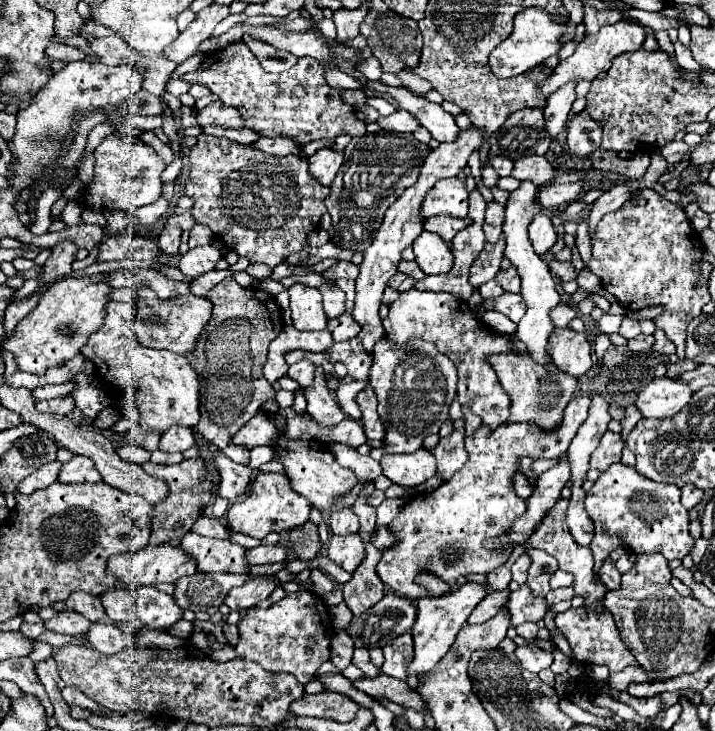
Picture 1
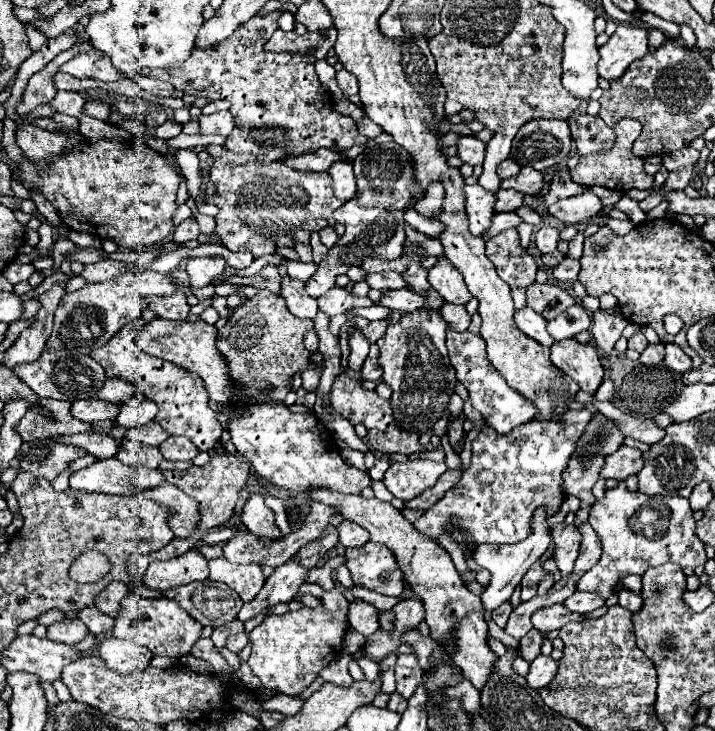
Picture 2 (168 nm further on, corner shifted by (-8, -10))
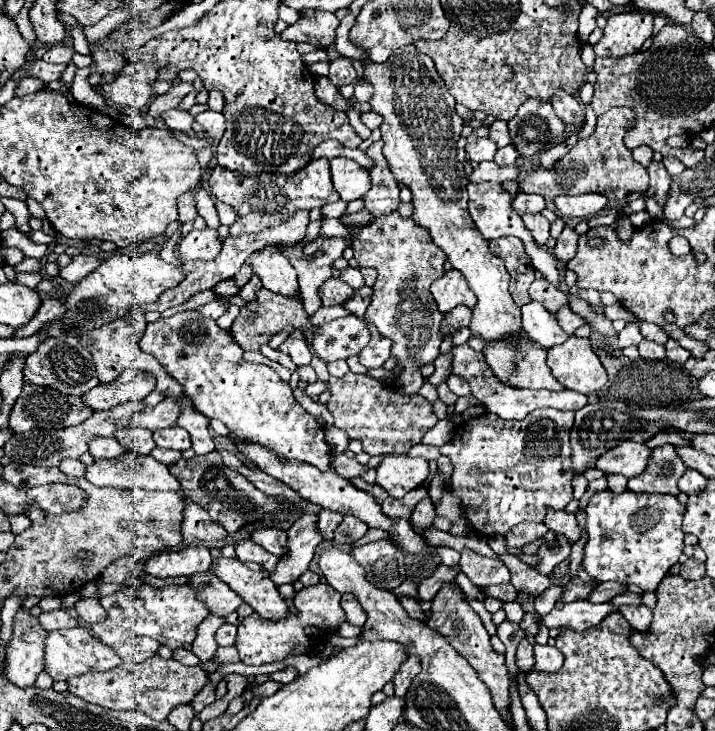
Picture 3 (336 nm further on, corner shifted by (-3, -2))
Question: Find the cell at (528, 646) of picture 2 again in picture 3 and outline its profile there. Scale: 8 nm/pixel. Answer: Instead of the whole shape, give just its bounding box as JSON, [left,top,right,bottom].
[515,638,535,672]

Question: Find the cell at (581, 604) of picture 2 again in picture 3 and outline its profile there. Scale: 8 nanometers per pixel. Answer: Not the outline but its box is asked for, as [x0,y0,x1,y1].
[589,582,627,602]

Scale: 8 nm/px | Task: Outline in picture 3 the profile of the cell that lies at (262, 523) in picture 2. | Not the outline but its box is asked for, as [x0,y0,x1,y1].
[253,528,287,558]

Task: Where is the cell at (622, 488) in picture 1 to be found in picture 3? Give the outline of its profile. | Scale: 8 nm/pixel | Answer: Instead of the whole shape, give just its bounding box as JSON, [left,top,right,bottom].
[583,490,685,592]

